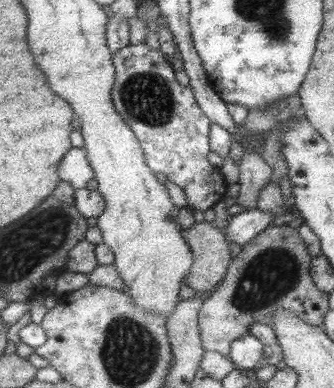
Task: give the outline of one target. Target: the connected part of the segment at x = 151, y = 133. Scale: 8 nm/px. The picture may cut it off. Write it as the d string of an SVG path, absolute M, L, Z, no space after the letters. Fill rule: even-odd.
M143 42L137 45L128 45L121 49L120 52L114 54L114 64L117 71L116 77L116 85L113 88L113 101L116 104L117 111L120 111L121 115L124 116L125 121L129 123L129 127L133 128L135 131L137 138L141 141L141 145L145 149L145 157L147 157L149 167L152 167L154 172L163 173L171 182L177 184L181 189L183 189L186 194L187 205L191 207L194 211L198 209L202 213L207 211L207 209L212 209L213 205L217 203L217 201L221 201L224 199L226 195L228 195L228 189L230 184L227 183L221 173L218 172L217 167L211 165L209 163L209 159L207 159L207 155L211 153L212 147L209 144L209 135L212 131L212 119L209 119L209 116L205 114L203 108L201 108L200 104L197 103L195 90L191 85L183 86L177 79L175 79L175 69L173 69L173 65L169 63L167 56L163 55L161 51L154 51L147 45L147 43Z

